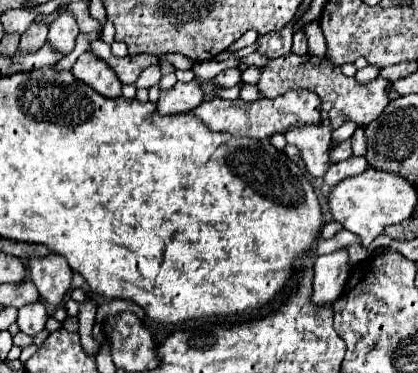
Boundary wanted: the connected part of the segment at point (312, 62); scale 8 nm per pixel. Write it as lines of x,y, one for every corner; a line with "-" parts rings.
288,53
284,57
272,59
266,67
262,67
262,77
258,81
258,89
262,91
264,97
274,99
274,95
284,95
292,89
304,89
308,87
308,91
316,93
320,99
330,99
332,101
332,111
330,111
330,121
332,127
340,127
344,121
354,121
358,125
368,125
374,119
378,119
378,115
386,109
386,105
392,101
388,97
388,79
374,79
370,83
358,83
354,77
346,77
338,65
330,63
330,59
326,57
314,57
314,55
296,55
296,53

